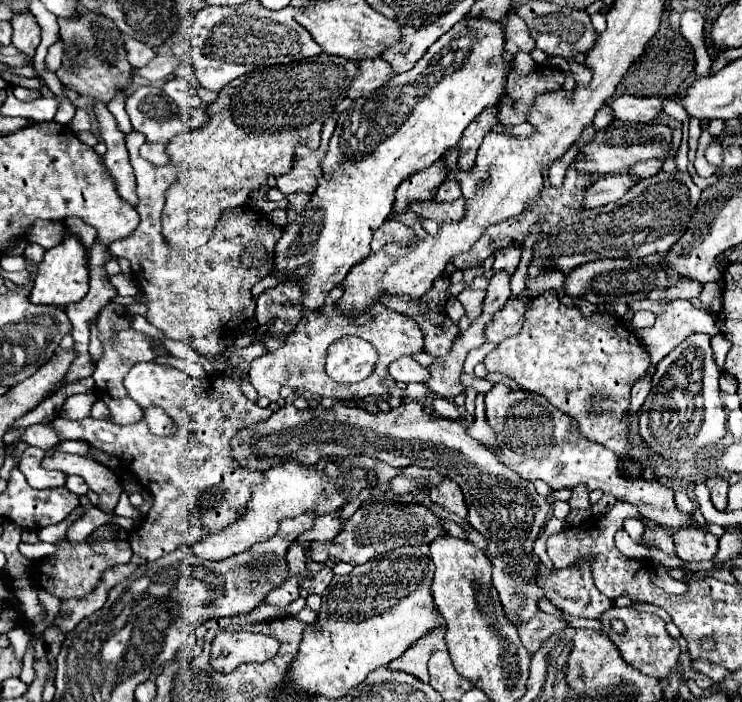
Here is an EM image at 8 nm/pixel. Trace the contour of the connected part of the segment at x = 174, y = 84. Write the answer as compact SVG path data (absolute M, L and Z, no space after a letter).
M176 76L174 80L168 80L162 88L170 98L174 98L178 102L180 108L194 108L194 106L202 106L202 100L196 96L196 90L180 76Z

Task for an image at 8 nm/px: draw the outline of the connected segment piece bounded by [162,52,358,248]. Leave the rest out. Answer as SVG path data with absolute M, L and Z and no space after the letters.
M322 52L316 58L254 70L224 86L218 100L206 106L210 120L202 128L176 136L166 146L170 162L180 166L180 178L168 188L162 212L162 234L168 244L174 248L198 248L206 244L212 238L214 224L220 220L224 210L244 206L254 190L266 186L268 176L278 178L292 170L296 146L304 144L310 150L316 150L320 146L324 120L346 98L344 92L348 92L348 84L352 84L356 72L356 62Z

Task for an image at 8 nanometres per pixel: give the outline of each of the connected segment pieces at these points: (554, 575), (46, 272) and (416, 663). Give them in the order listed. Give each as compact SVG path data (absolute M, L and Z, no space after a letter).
M584 556L584 560L576 560L576 564L572 564L572 568L562 568L558 572L550 572L544 564L540 564L538 568L540 568L538 584L542 588L546 588L546 598L552 604L556 604L558 608L562 608L564 612L568 612L570 616L600 618L608 608L614 606L614 600L610 600L596 588L594 580L592 580L592 564L588 564L588 556Z
M68 234L62 244L46 250L44 260L38 266L38 276L34 278L34 286L32 286L28 300L32 300L32 304L68 308L68 304L80 302L86 292L88 292L86 252L84 252L84 246L78 242L78 238Z
M436 628L434 632L428 632L428 636L416 640L416 644L412 644L412 648L408 648L404 652L404 656L392 660L392 664L388 664L394 670L402 670L408 674L414 674L416 678L420 678L422 682L428 682L428 660L436 650L446 650L444 644L444 628Z

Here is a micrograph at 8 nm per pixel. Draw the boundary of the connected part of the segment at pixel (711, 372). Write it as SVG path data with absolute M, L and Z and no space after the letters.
M692 334L676 346L652 378L652 390L640 408L640 434L646 444L664 458L694 460L698 452L716 444L726 434L726 408L722 406L718 378L722 374L710 348L712 336Z

